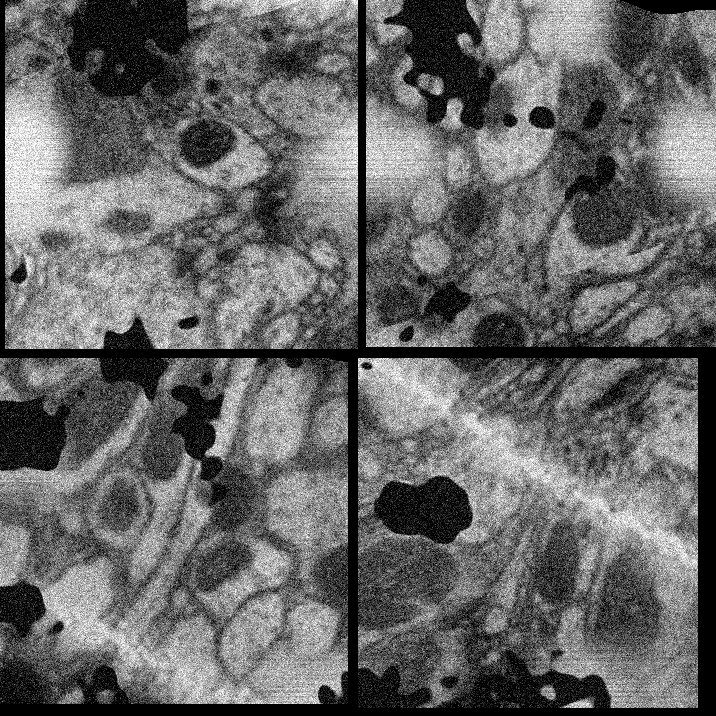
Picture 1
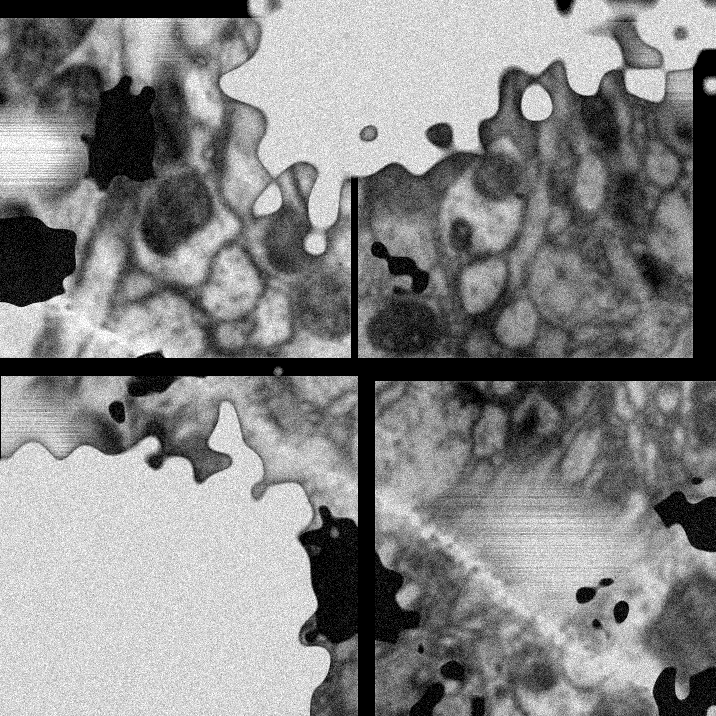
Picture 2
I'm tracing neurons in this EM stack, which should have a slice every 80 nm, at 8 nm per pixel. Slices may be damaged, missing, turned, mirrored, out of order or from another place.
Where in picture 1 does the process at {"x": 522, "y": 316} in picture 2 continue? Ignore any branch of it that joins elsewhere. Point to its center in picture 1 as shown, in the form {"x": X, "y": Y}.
{"x": 652, "y": 323}

